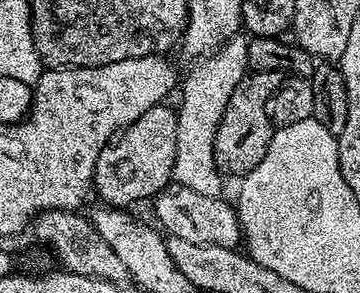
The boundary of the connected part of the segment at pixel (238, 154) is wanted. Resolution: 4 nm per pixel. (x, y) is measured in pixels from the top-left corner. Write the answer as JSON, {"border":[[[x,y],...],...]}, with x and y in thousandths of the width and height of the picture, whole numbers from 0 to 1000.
{"border":[[[697,242],[672,270],[667,294],[644,307],[633,362],[622,362],[622,403],[611,403],[611,430],[600,444],[594,536],[608,587],[631,604],[669,608],[711,567],[722,567],[722,539],[744,526],[744,498],[764,440],[744,403],[739,352],[744,334],[756,334],[756,321],[767,321],[786,270],[781,246]]]}

